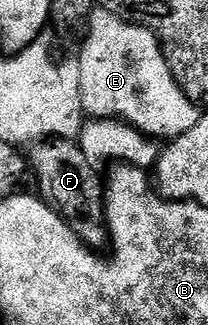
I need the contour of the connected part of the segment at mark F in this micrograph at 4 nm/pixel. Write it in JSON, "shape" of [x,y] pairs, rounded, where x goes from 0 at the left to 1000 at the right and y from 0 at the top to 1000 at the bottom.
{"shape":[[[236,428],[159,443],[125,471],[144,511],[149,542],[163,548],[163,569],[183,585],[183,603],[197,618],[221,622],[284,668],[313,680],[356,711],[356,723],[375,723],[375,735],[394,735],[394,748],[418,754],[447,772],[500,772],[524,763],[529,732],[519,726],[519,655],[500,643],[500,585],[505,560],[471,535],[466,511],[433,502],[433,489],[413,489],[413,477],[394,477],[380,443],[346,428]]]}

